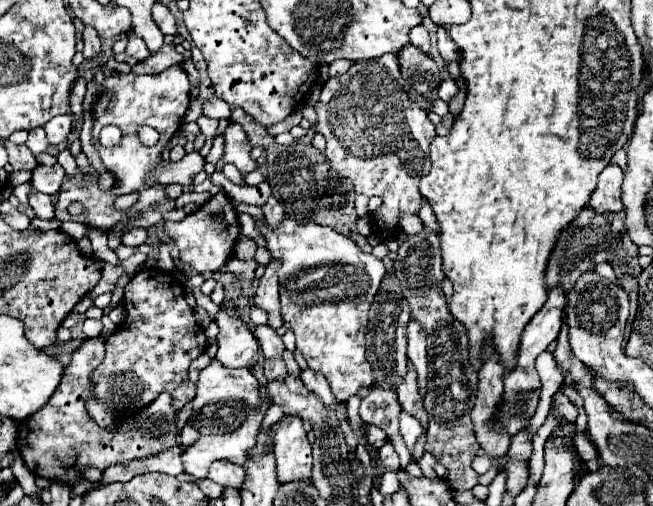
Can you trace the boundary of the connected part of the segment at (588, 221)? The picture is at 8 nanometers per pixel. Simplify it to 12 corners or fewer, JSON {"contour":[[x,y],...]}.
{"contour":[[585,208],[547,264],[565,292],[599,262],[635,258],[623,212]]}

